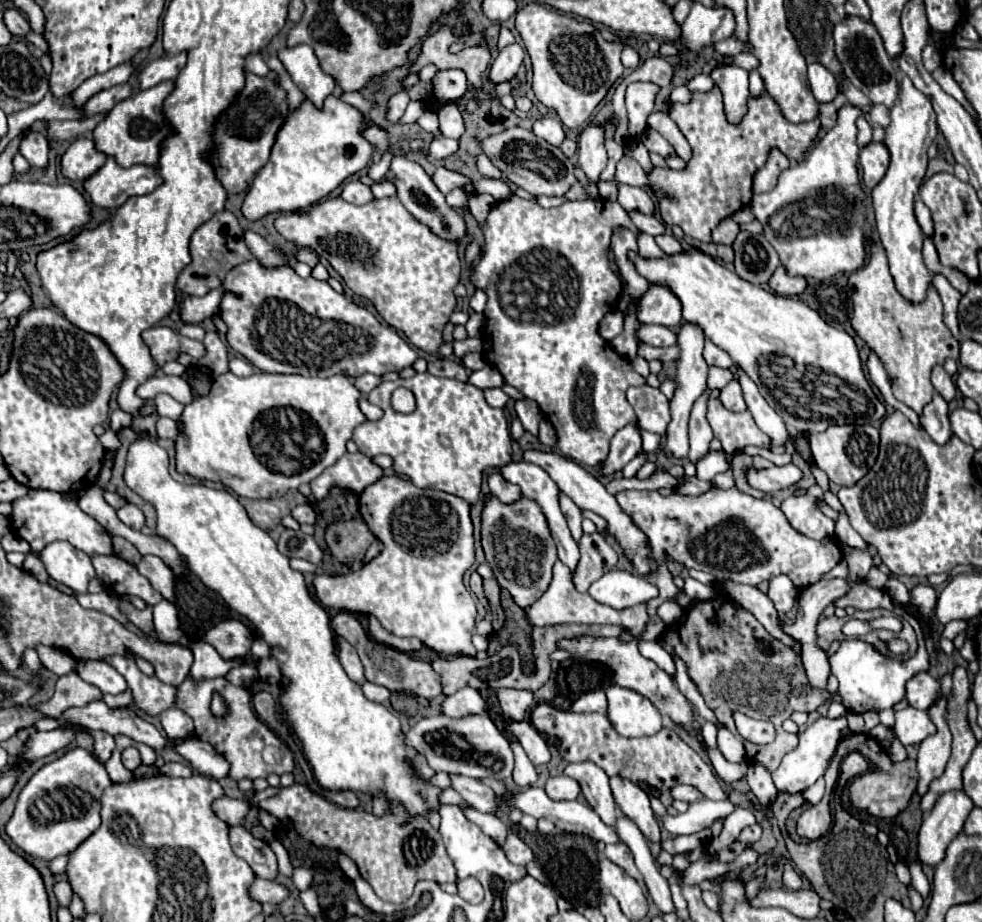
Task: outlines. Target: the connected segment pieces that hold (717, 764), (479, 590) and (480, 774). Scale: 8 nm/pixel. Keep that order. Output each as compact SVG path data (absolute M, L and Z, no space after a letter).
M705 749L705 753L707 753L707 757L711 759L711 765L713 765L717 777L723 779L725 783L733 783L733 781L745 777L745 769L747 769L745 765L731 765L731 763L729 763L719 751L715 751L715 749Z
M475 571L470 577L470 588L474 594L478 597L484 607L488 610L489 603L483 593L483 584L481 576Z
M445 715L423 717L403 735L403 739L409 747L425 755L429 767L435 771L459 773L473 779L495 777L499 781L509 779L513 773L511 745L489 719L489 715L469 715L463 719L451 719Z

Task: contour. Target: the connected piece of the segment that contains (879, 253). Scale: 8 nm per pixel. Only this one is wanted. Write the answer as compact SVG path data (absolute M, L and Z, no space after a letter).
M877 243L871 245L865 267L849 277L849 291L853 299L853 329L881 357L895 397L915 413L921 413L923 405L927 405L935 393L929 379L931 369L935 365L943 365L947 357L959 357L959 341L949 333L941 319L943 309L937 291L929 287L927 299L917 305L905 301L893 285L885 251Z

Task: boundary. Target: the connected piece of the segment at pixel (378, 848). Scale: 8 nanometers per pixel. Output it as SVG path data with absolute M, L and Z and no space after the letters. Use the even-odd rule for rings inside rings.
M293 783L281 789L277 797L259 803L265 811L279 819L289 817L295 831L317 847L329 847L345 853L361 871L361 877L373 887L373 891L389 903L405 903L417 881L431 879L437 883L455 883L457 869L449 859L441 833L431 827L431 823L421 815L411 815L399 801L391 801L389 809L377 817L375 813L345 809L319 795L315 795L307 785ZM283 803L285 807L279 807Z

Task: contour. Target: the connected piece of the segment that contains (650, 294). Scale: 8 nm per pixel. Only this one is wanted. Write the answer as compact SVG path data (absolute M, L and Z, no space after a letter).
M649 285L649 289L637 301L637 319L641 325L665 325L675 327L681 323L681 303L665 287Z

